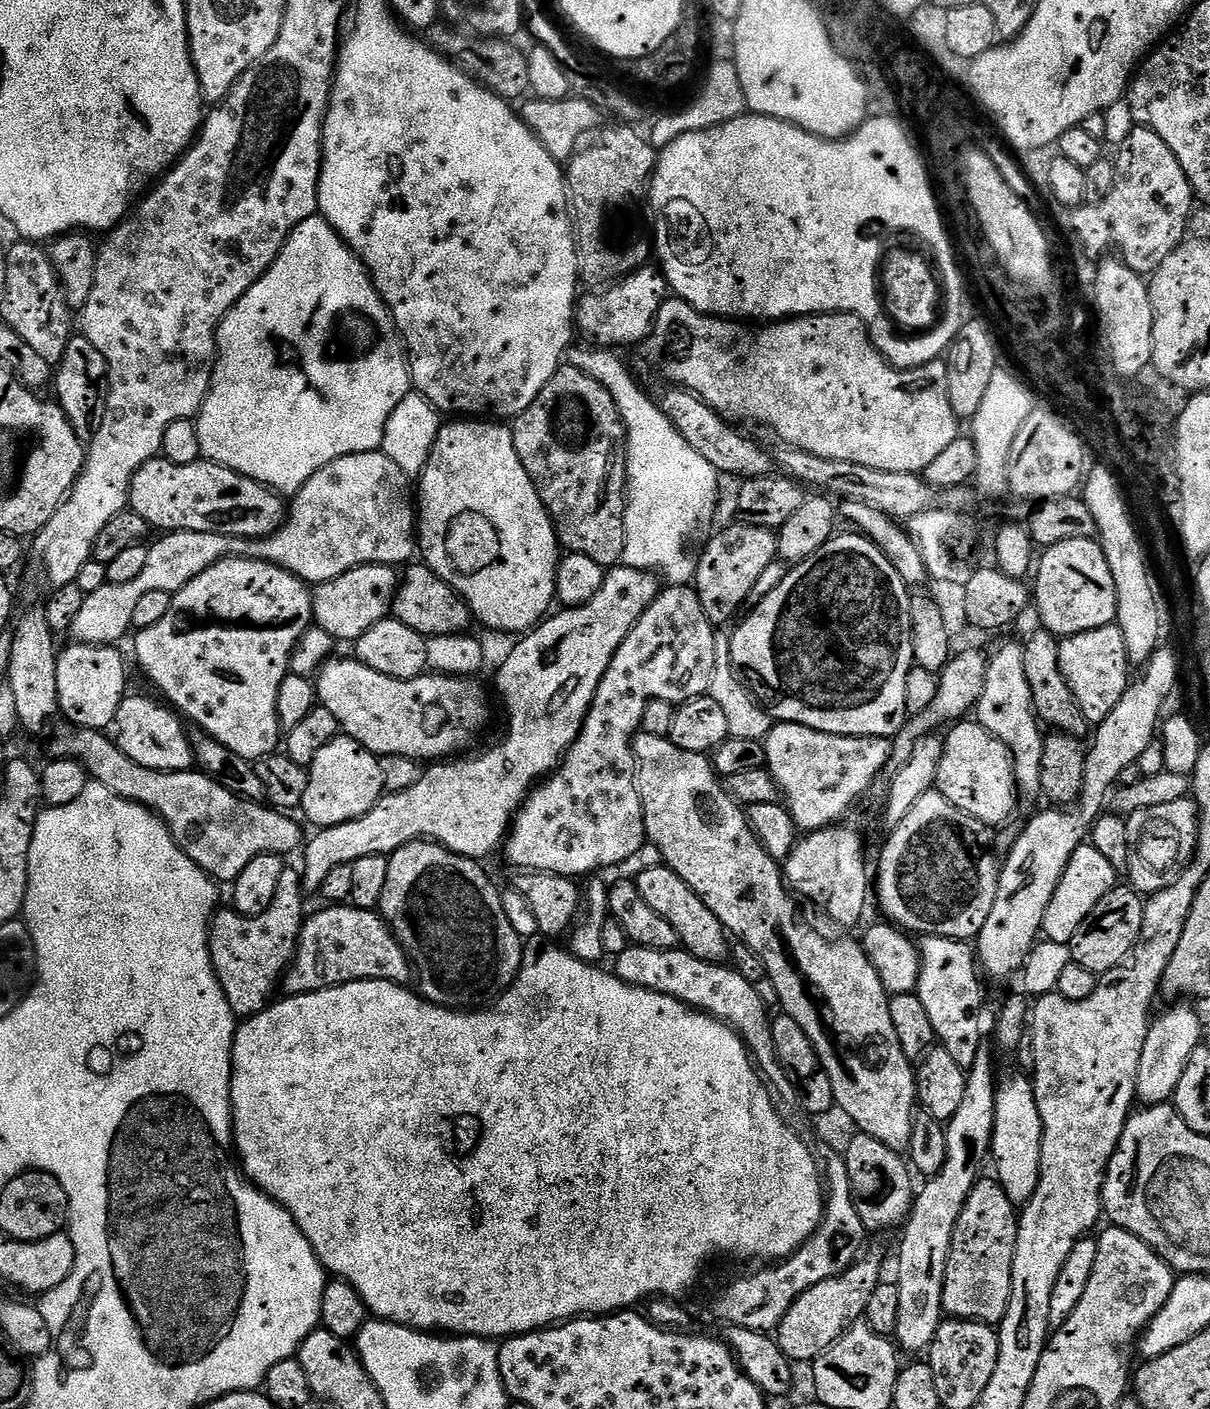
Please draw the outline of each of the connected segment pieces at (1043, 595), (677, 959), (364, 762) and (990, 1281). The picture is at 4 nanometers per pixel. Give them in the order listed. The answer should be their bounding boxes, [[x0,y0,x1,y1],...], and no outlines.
[[1034,538,1116,636],[614,944,793,1097],[302,734,385,829],[942,1180,1017,1325]]

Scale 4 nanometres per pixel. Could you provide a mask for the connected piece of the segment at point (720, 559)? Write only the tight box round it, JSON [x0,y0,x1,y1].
[694,522,777,626]

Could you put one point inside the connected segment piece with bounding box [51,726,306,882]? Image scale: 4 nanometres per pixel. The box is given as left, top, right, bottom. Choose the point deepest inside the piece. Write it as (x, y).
(222, 833)

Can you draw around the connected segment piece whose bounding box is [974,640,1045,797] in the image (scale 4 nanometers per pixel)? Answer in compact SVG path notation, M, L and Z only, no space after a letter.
M1012 640L998 645L996 653L988 656L988 669L980 700L974 709L974 720L986 730L990 730L990 734L994 734L994 738L1001 740L1010 750L1019 795L1039 797L1040 763L1045 733L1032 708L1030 682L1026 682L1026 666L1022 666L1023 657L1023 643L1015 644Z

